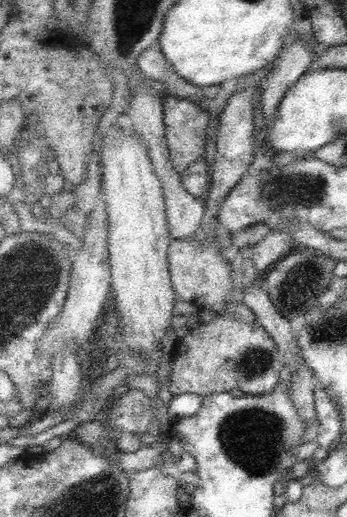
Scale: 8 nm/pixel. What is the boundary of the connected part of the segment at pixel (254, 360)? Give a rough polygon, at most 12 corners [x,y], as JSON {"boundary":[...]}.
{"boundary":[[221,314],[169,355],[173,397],[272,392],[284,367],[256,320]]}

